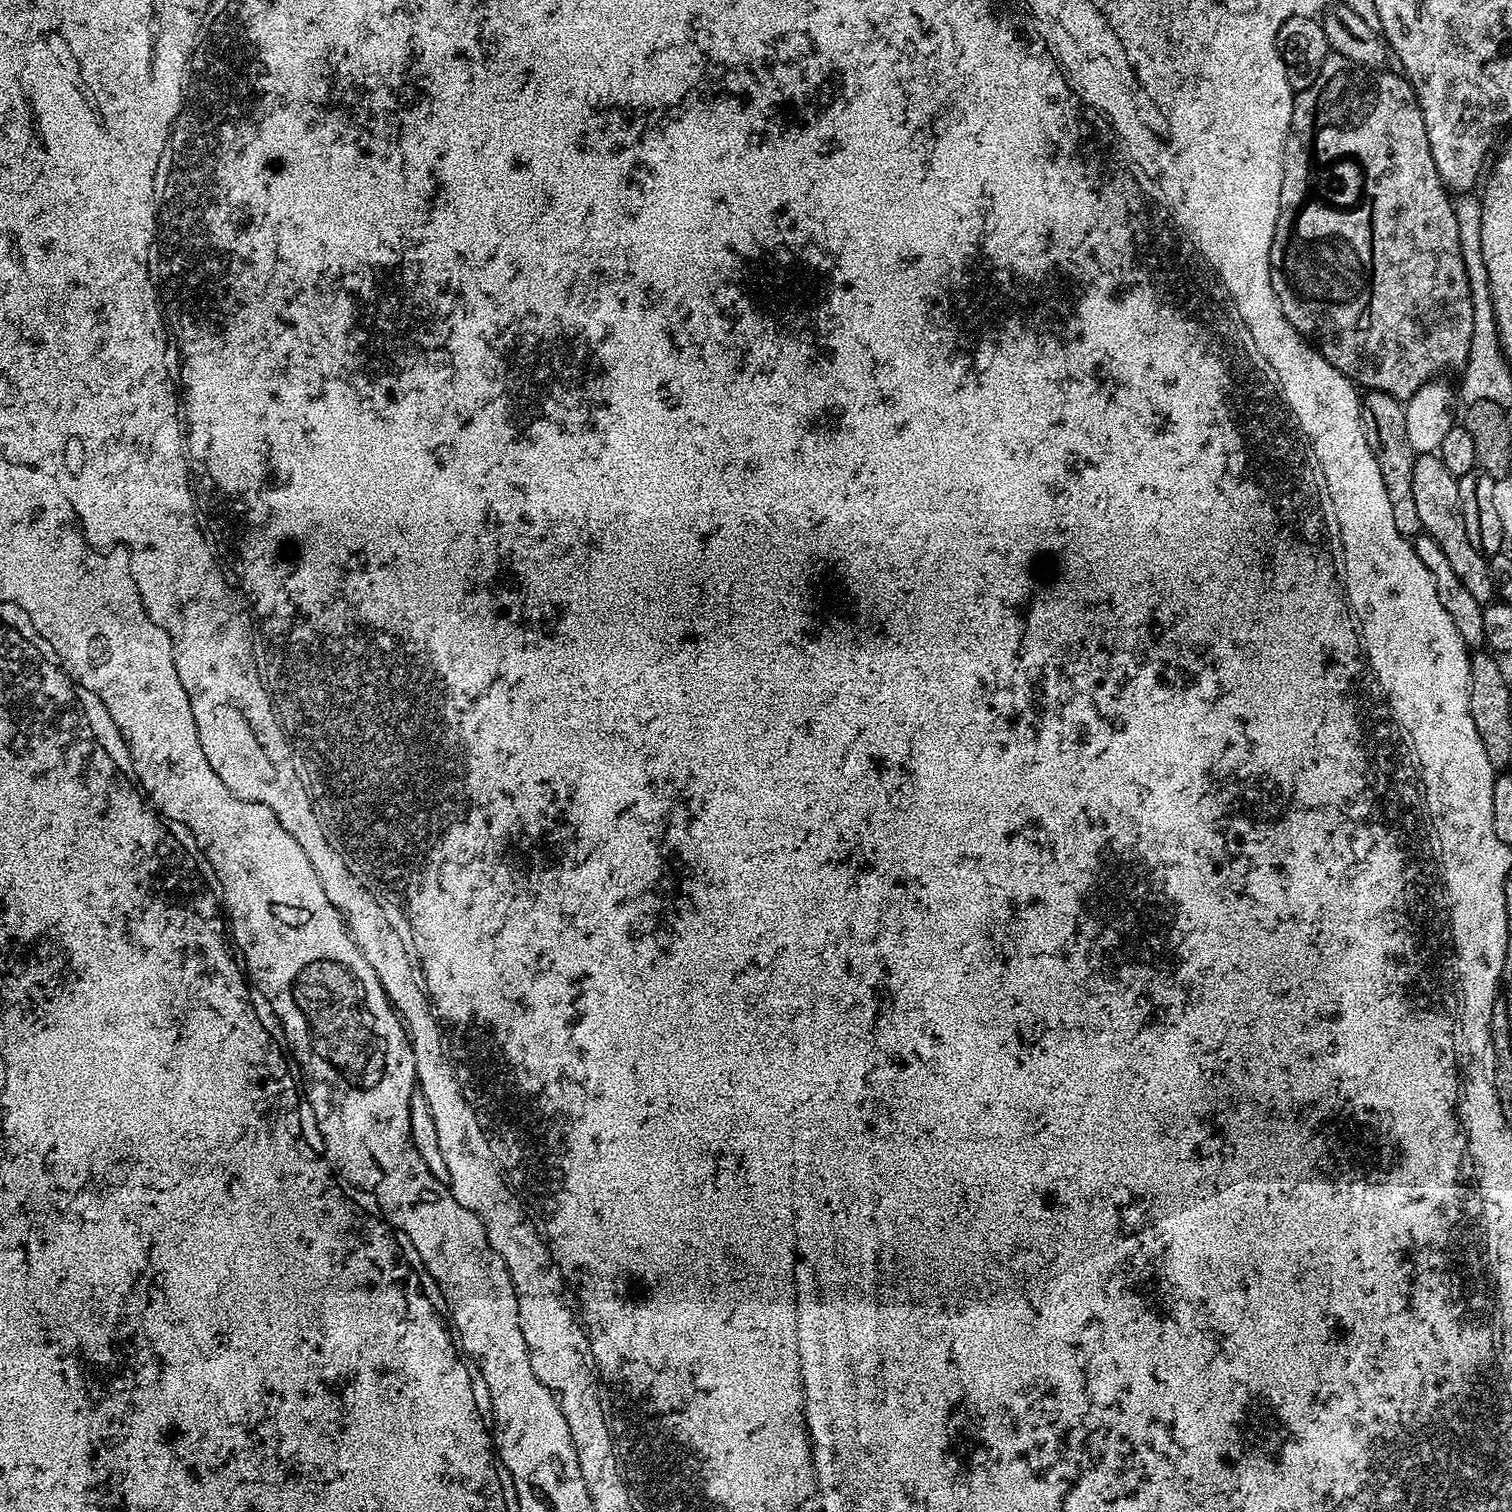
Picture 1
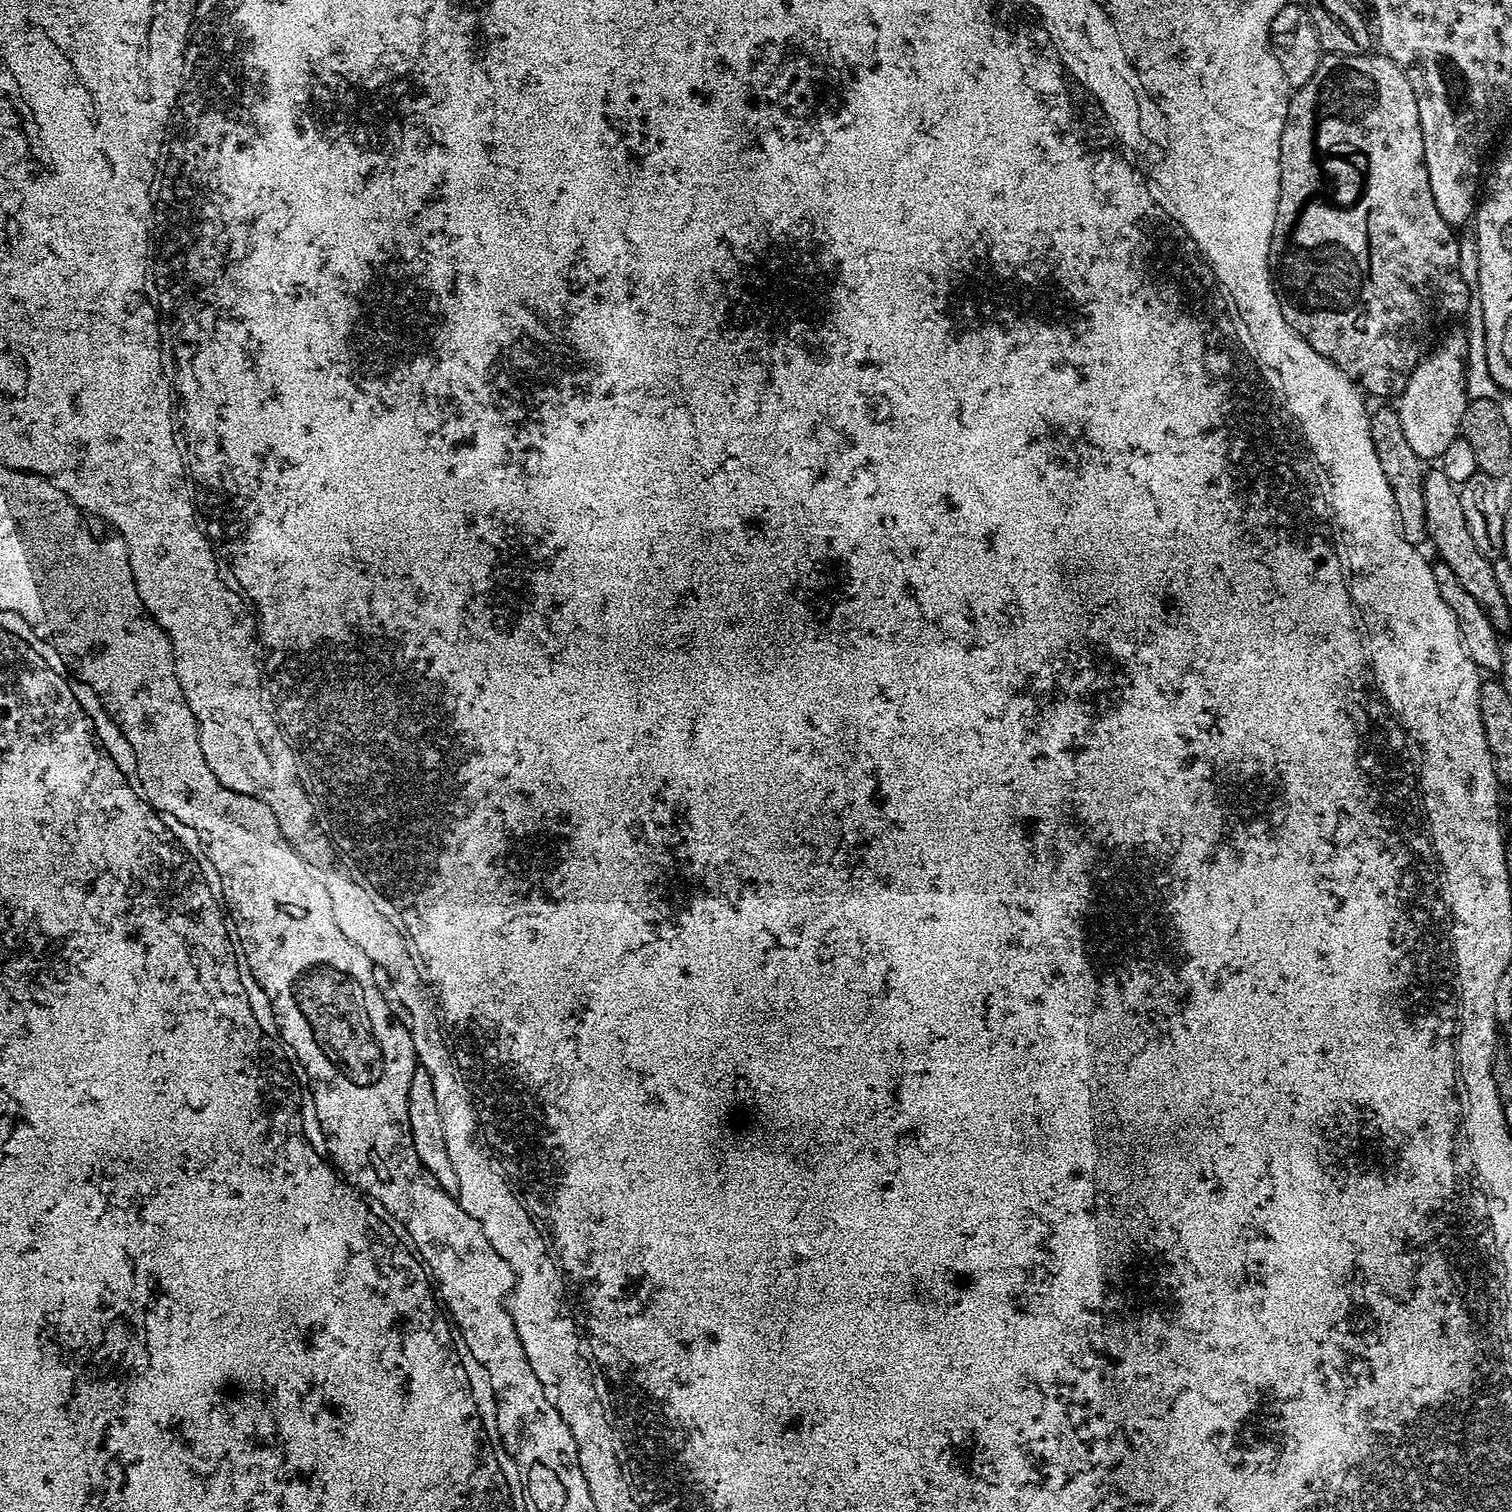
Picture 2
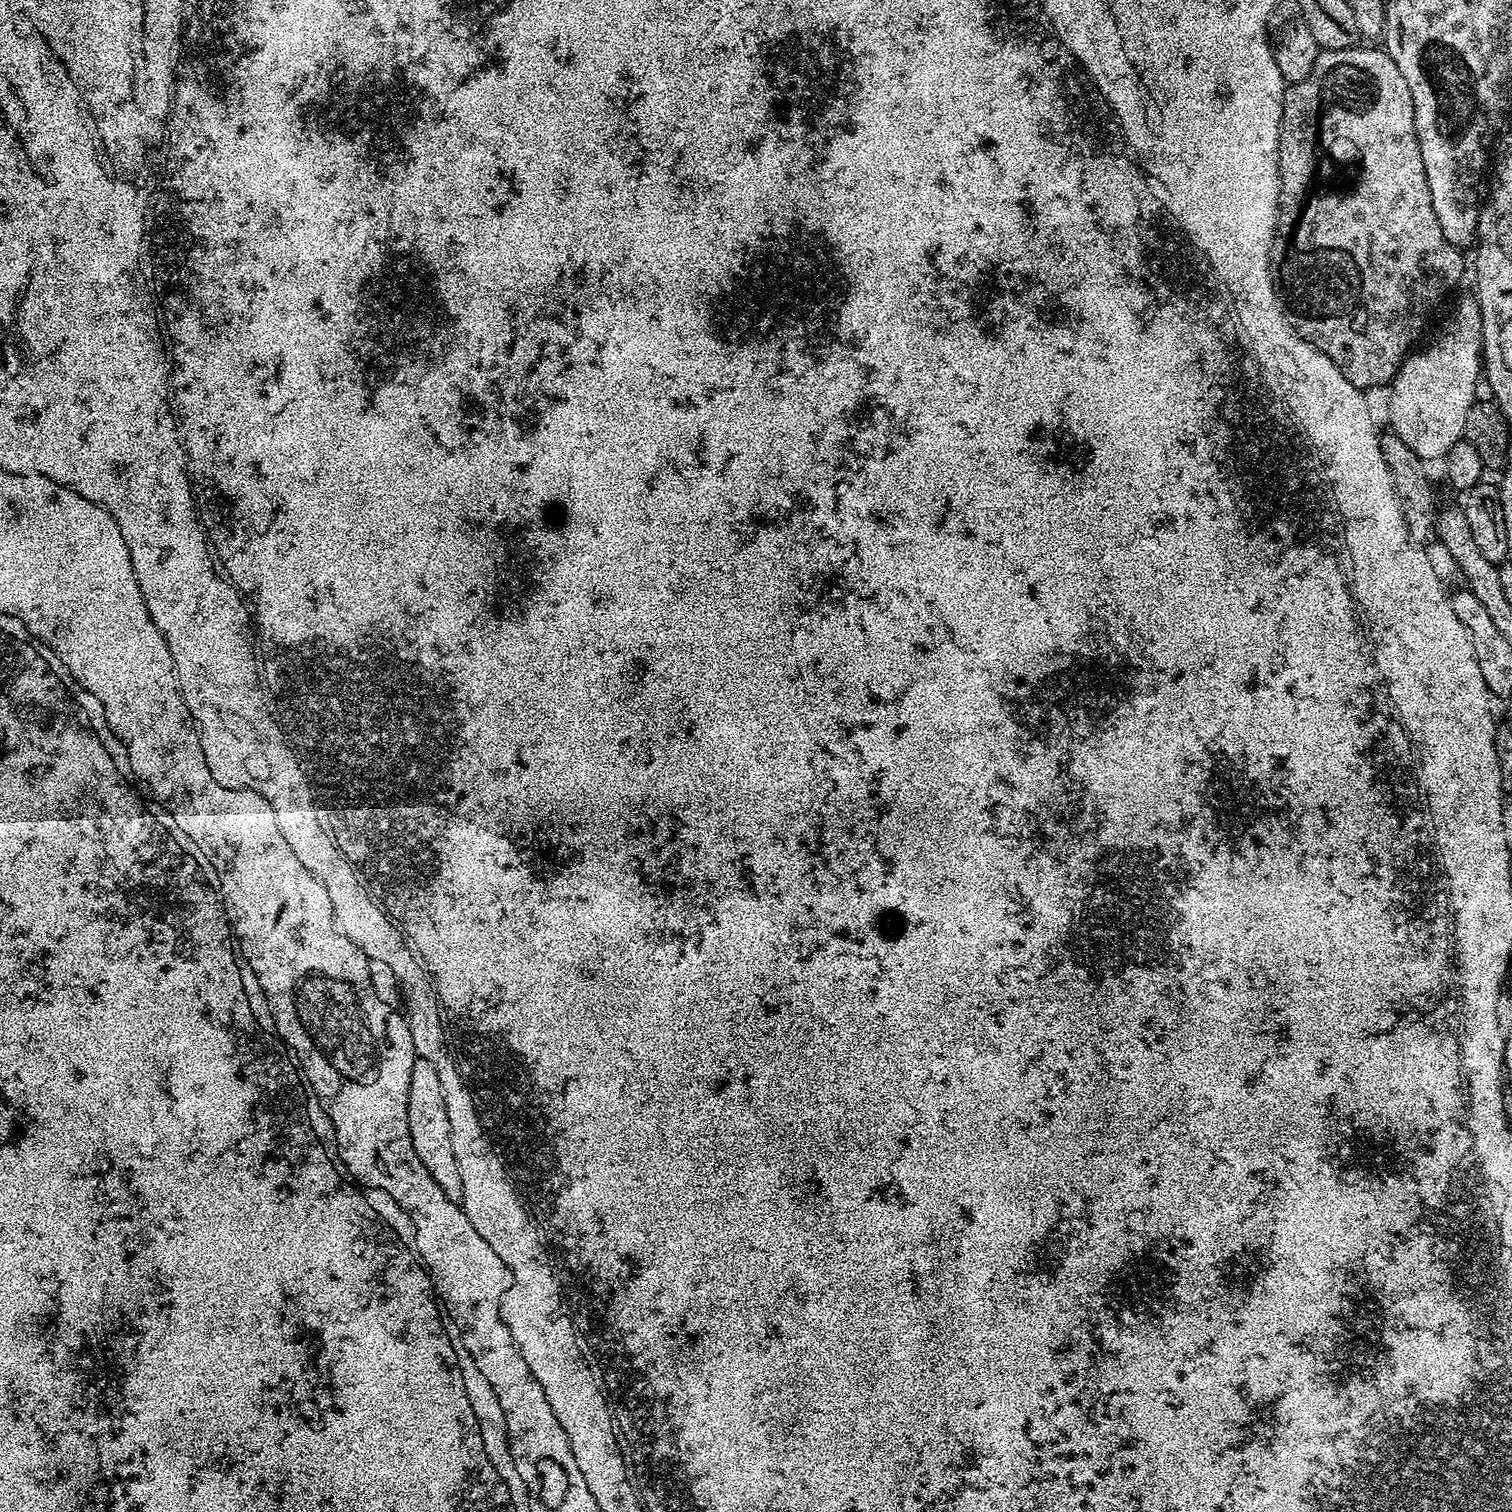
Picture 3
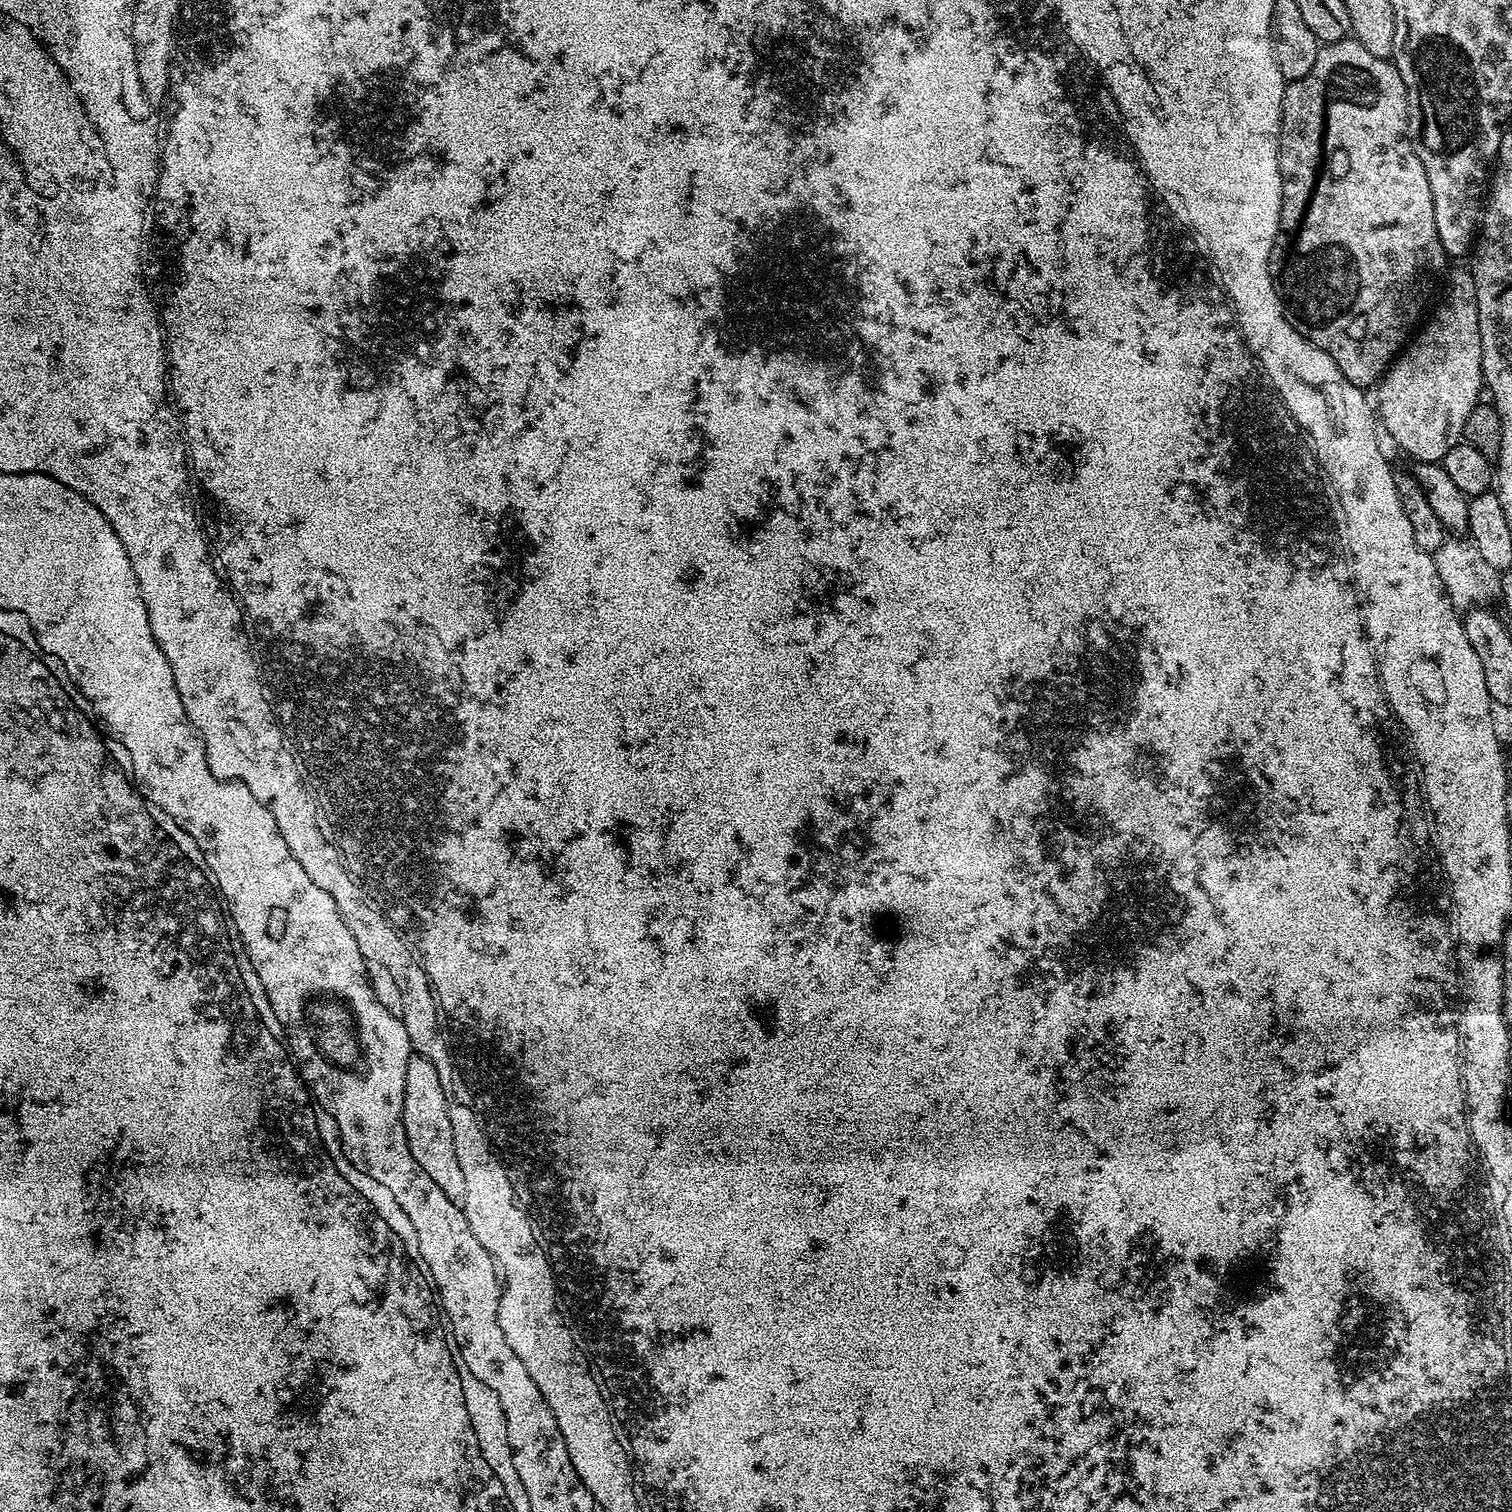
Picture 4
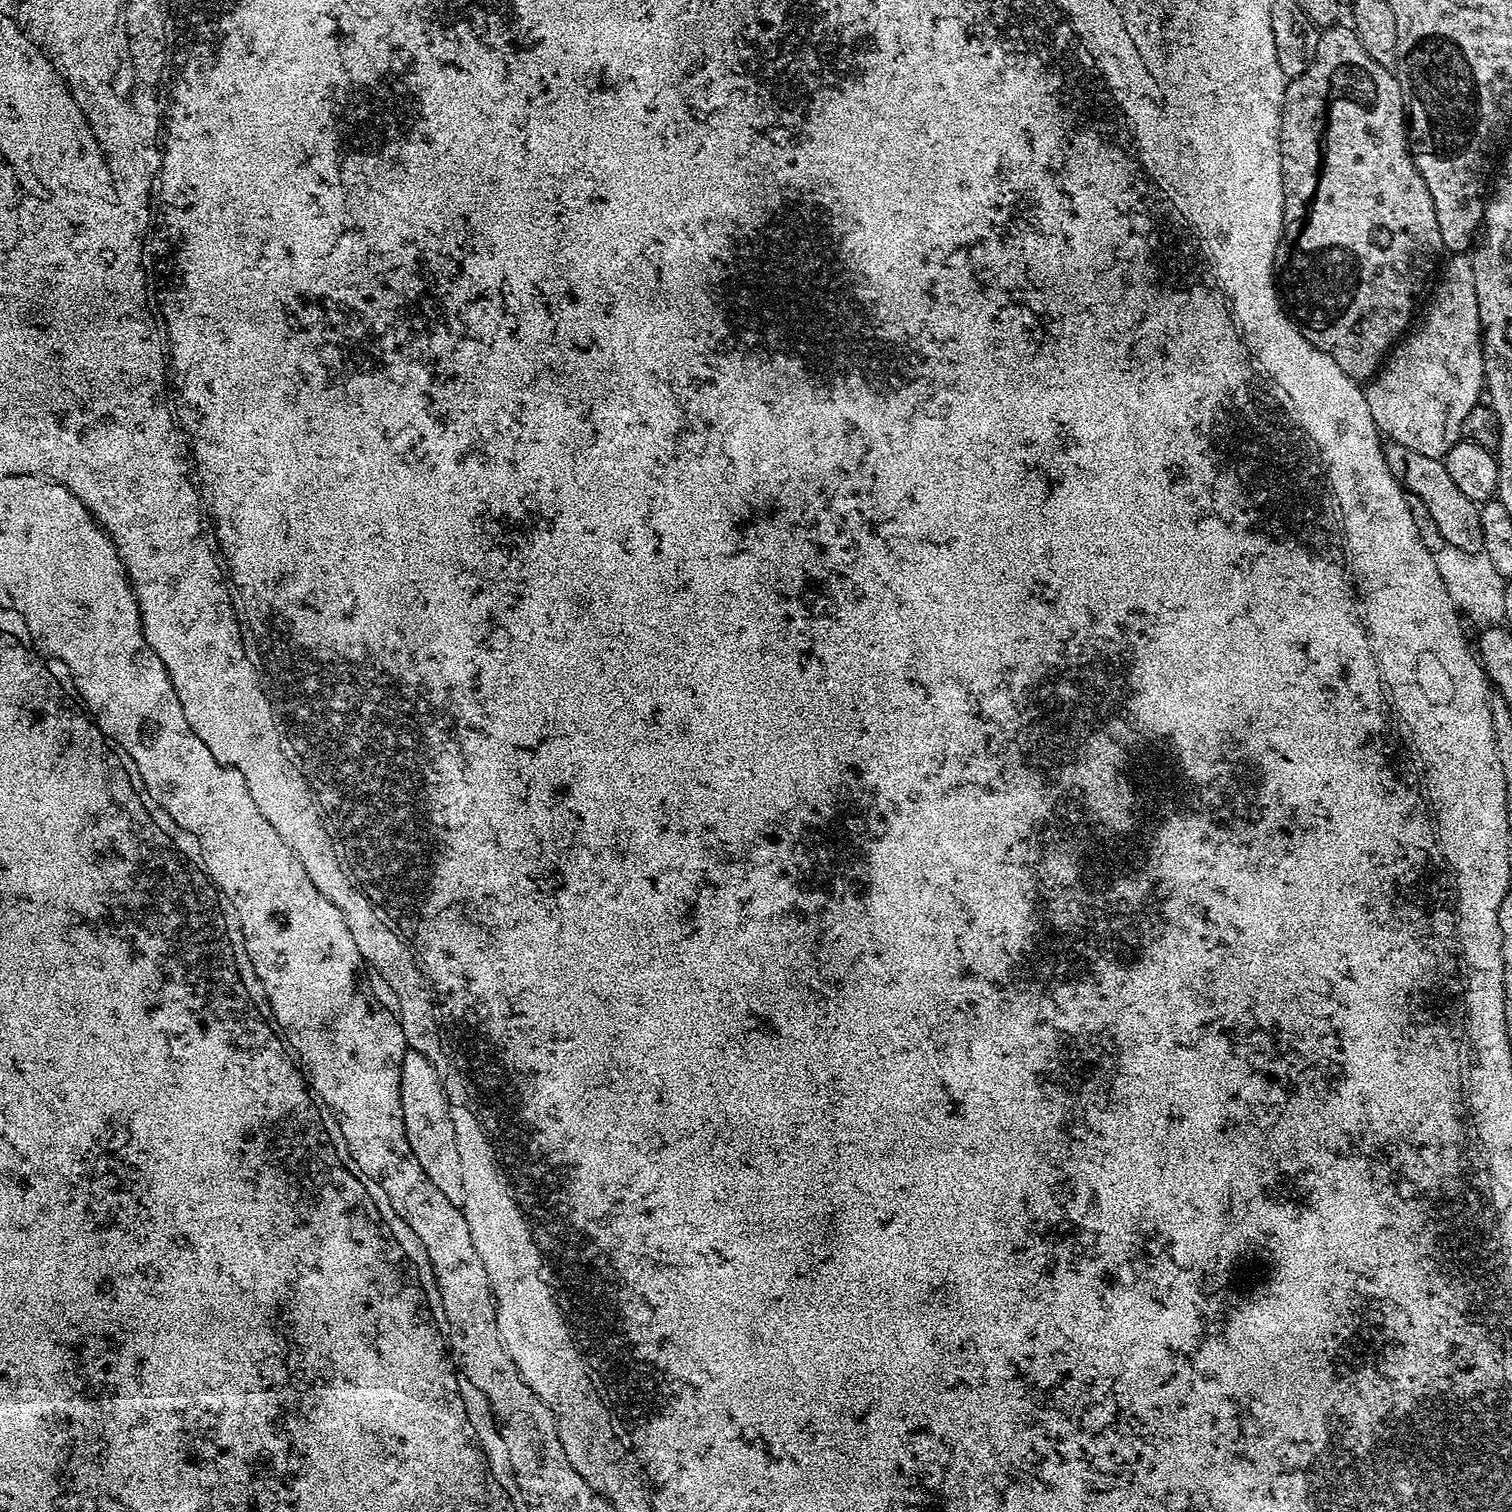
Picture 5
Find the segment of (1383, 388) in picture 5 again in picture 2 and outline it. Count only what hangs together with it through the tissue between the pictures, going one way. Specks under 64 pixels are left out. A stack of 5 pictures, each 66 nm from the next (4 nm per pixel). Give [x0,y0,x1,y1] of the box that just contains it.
[1394,334,1469,462]

